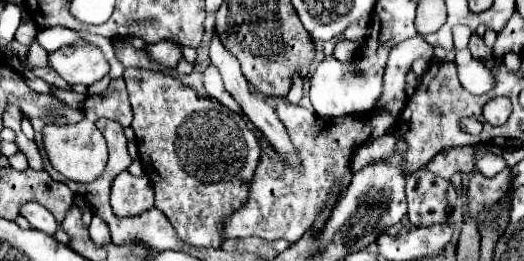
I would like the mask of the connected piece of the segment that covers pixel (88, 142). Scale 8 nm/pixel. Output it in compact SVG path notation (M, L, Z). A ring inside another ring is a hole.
M85 118L79 124L49 124L43 128L43 144L47 150L47 156L57 172L61 172L65 178L89 184L93 182L107 164L107 144L103 142L103 134L99 134L95 124L85 124Z

